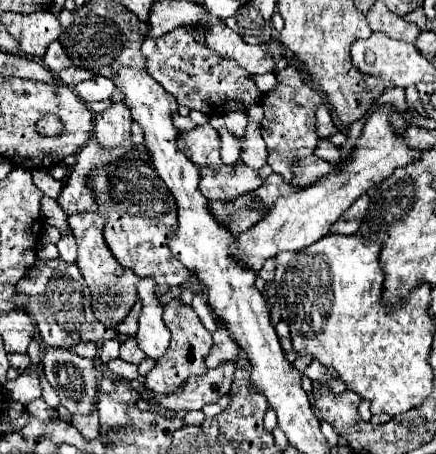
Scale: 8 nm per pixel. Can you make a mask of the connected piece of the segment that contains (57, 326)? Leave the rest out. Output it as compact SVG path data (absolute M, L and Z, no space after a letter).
M40 259L36 267L30 271L30 275L18 283L18 293L28 295L26 307L36 317L40 337L46 345L68 349L80 341L104 343L108 339L118 337L114 329L106 329L94 317L94 311L90 307L90 289L86 287L86 281L82 279L76 265L64 263L62 259L52 259L52 261Z

